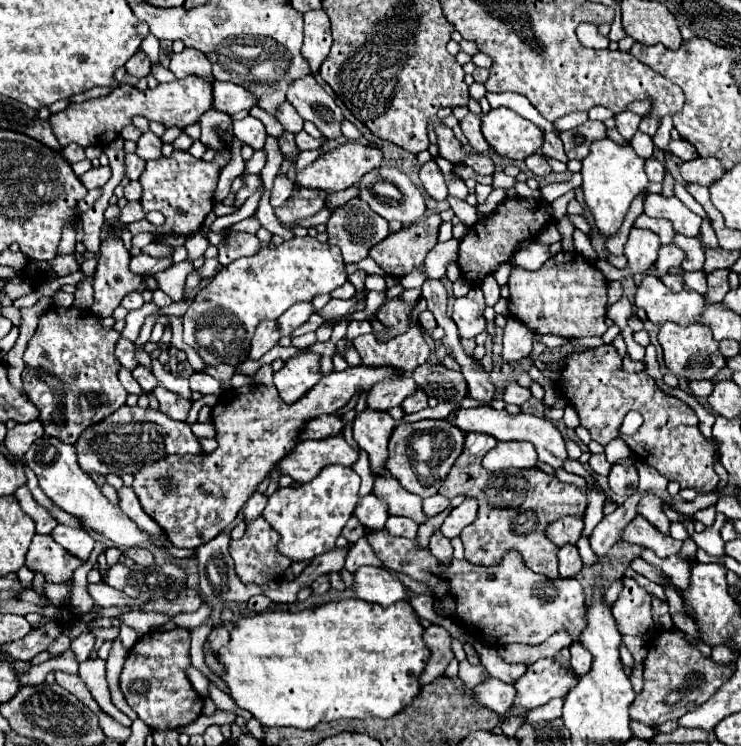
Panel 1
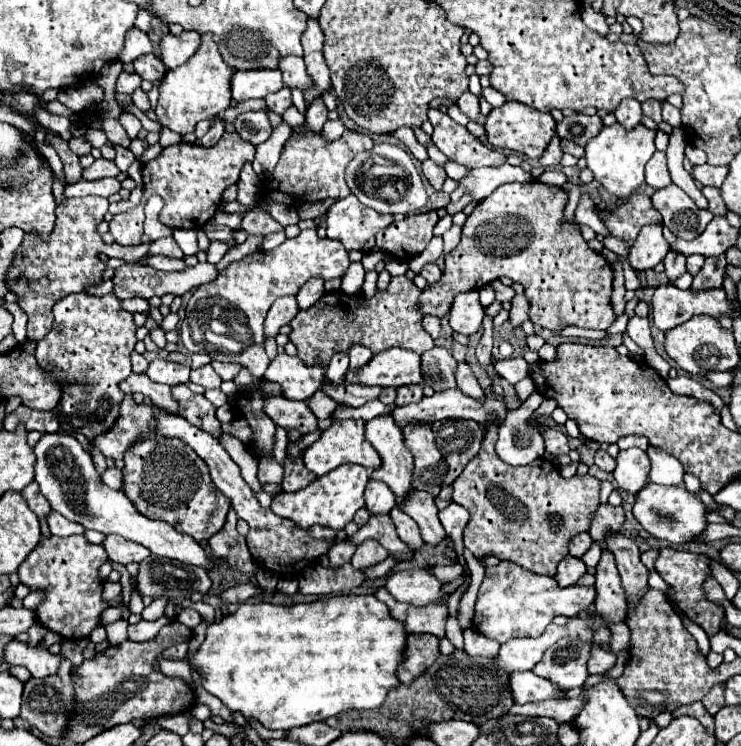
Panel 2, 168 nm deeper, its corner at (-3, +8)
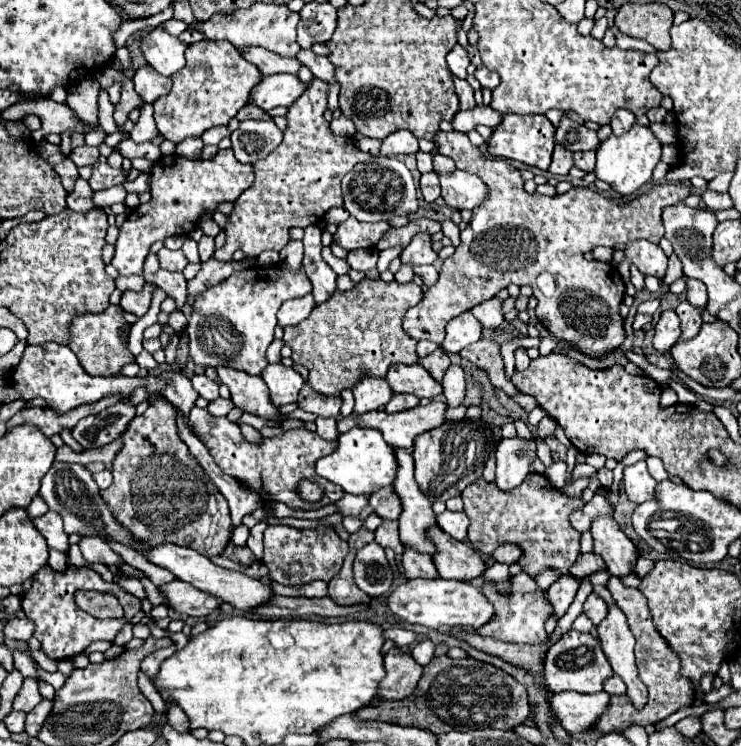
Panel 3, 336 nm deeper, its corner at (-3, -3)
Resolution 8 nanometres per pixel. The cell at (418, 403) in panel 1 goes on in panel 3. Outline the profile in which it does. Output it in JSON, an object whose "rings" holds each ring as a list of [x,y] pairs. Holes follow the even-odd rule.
{"rings":[[[394,395],[388,405],[386,405],[386,411],[388,413],[398,413],[398,411],[406,411],[406,409],[412,409],[420,403],[418,397],[414,395]]]}

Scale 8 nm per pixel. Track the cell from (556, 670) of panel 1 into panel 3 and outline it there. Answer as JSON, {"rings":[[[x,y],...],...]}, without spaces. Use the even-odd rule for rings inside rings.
{"rings":[[[568,631],[560,641],[550,647],[544,659],[544,679],[550,691],[576,691],[576,693],[598,693],[602,691],[602,681],[612,677],[612,667],[598,643],[590,633]]]}

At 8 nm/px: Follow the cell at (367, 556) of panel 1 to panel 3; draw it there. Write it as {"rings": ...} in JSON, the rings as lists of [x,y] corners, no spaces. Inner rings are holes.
{"rings":[[[368,543],[354,559],[354,581],[370,597],[380,597],[392,585],[392,569],[384,549],[378,543]]]}

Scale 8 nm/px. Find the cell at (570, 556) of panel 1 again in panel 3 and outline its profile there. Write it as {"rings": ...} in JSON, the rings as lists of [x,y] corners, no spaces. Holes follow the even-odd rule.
{"rings":[[[560,575],[550,585],[550,589],[546,591],[546,595],[548,595],[548,601],[554,607],[554,615],[556,617],[562,617],[568,611],[568,607],[572,605],[572,601],[576,597],[578,587],[580,587],[580,581],[576,577],[572,577],[572,575]]]}

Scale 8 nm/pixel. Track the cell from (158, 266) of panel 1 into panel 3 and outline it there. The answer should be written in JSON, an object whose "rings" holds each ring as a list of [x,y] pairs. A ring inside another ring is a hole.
{"rings":[[[166,247],[158,251],[158,259],[160,259],[160,267],[166,271],[184,271],[184,267],[188,265],[188,259],[184,257],[182,251],[170,251]]]}

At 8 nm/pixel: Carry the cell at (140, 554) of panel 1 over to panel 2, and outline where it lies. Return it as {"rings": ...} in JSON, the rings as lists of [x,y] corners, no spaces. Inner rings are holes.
{"rings":[[[106,536],[102,542],[104,550],[108,552],[108,558],[120,564],[130,564],[130,562],[142,562],[144,558],[150,556],[150,550],[144,548],[142,544],[130,542],[122,536]]]}

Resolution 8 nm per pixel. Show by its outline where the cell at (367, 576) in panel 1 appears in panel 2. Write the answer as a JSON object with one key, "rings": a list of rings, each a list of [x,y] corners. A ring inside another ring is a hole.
{"rings":[[[408,568],[392,574],[386,582],[386,590],[398,602],[406,602],[410,606],[440,604],[450,596],[444,592],[444,582],[424,568]]]}

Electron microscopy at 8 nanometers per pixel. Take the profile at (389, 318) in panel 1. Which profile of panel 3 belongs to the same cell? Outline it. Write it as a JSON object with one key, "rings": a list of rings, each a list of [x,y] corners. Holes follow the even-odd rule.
{"rings":[[[362,279],[352,291],[336,291],[328,301],[320,303],[314,307],[310,317],[306,317],[302,323],[294,327],[284,329],[284,343],[292,349],[292,359],[294,363],[300,363],[308,369],[308,379],[306,383],[318,391],[320,395],[340,395],[342,389],[350,389],[360,373],[370,373],[374,377],[384,377],[388,367],[394,363],[418,363],[418,353],[416,353],[416,339],[406,335],[402,327],[404,313],[418,305],[422,301],[422,289],[416,283],[406,283],[400,285],[396,281],[384,283],[382,279]]]}

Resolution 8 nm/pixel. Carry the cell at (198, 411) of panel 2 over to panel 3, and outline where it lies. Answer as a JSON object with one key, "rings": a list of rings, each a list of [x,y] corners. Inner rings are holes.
{"rings":[[[196,405],[190,409],[188,421],[190,421],[190,427],[196,431],[198,439],[208,447],[216,465],[226,475],[232,475],[246,487],[262,493],[264,501],[282,501],[290,509],[320,509],[320,507],[334,503],[344,493],[340,487],[334,487],[334,483],[314,475],[314,463],[320,457],[328,455],[336,447],[336,441],[324,441],[308,429],[290,429],[290,431],[282,433],[280,437],[262,439],[260,445],[252,445],[252,443],[244,441],[240,427],[236,423],[228,421],[228,417],[214,417],[206,409],[200,409]],[[304,479],[316,483],[324,489],[324,495],[320,501],[308,503],[300,497],[298,485]]]}

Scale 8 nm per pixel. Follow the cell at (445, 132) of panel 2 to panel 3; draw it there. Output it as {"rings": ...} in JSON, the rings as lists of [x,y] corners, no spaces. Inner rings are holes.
{"rings":[[[438,131],[434,135],[434,145],[438,147],[438,153],[450,157],[456,163],[456,167],[460,167],[468,173],[474,173],[484,183],[488,183],[490,193],[488,193],[486,201],[472,211],[474,213],[472,221],[460,233],[460,245],[456,247],[456,253],[444,261],[444,267],[440,271],[440,279],[436,281],[436,285],[432,285],[424,293],[424,299],[418,305],[414,305],[412,309],[406,311],[404,331],[414,339],[430,339],[440,345],[444,341],[444,329],[450,319],[454,319],[456,315],[460,315],[464,311],[470,311],[474,305],[478,305],[486,299],[492,299],[502,289],[502,283],[516,283],[518,287],[522,287],[522,285],[532,287],[534,297],[538,299],[536,317],[554,337],[578,345],[584,353],[588,353],[592,357],[600,357],[606,351],[618,349],[626,339],[624,319],[618,313],[618,307],[624,297],[624,283],[622,283],[618,271],[614,271],[614,267],[610,267],[610,263],[586,261],[584,253],[586,253],[586,249],[590,251],[598,246],[626,245],[634,239],[648,239],[652,243],[658,243],[664,237],[664,225],[660,219],[662,207],[682,201],[686,195],[690,195],[690,189],[674,185],[674,183],[664,183],[664,185],[656,185],[650,191],[642,193],[640,197],[636,197],[628,203],[620,203],[620,205],[610,201],[608,197],[600,195],[598,191],[584,189],[584,187],[574,187],[572,191],[562,193],[562,195],[554,195],[554,197],[546,197],[546,195],[538,195],[538,193],[530,195],[524,191],[524,183],[522,183],[518,169],[514,169],[512,165],[508,165],[500,159],[484,157],[482,151],[470,143],[466,133]]]}

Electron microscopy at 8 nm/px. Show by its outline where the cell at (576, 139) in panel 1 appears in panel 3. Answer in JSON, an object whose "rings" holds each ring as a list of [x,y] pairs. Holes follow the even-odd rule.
{"rings":[[[564,117],[556,127],[556,143],[570,151],[592,151],[592,149],[598,149],[600,139],[596,131],[584,125],[578,125],[574,121],[568,121]]]}

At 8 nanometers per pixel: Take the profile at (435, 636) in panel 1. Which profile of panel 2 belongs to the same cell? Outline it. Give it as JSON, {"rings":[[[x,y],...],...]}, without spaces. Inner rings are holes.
{"rings":[[[408,634],[406,636],[406,660],[402,660],[402,672],[398,680],[410,684],[430,666],[438,656],[438,638],[432,634]]]}

